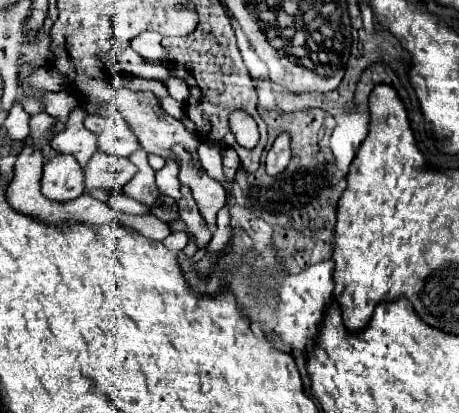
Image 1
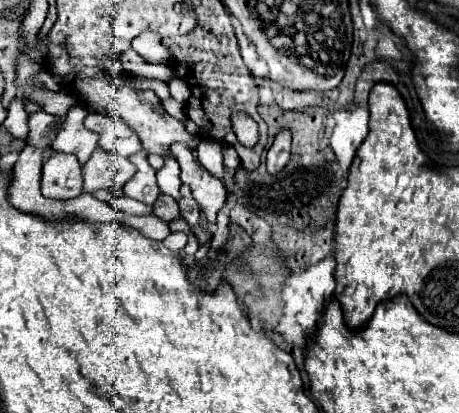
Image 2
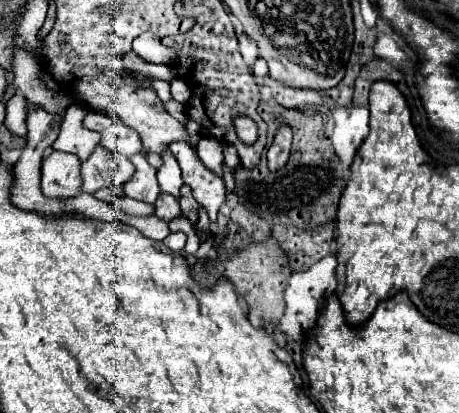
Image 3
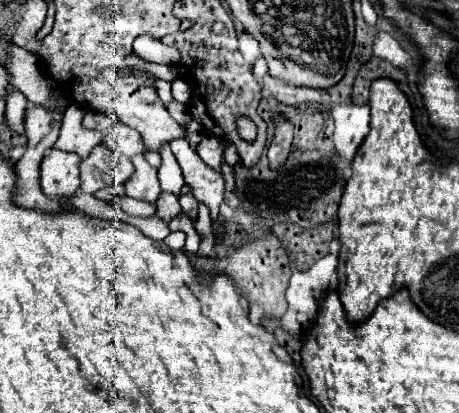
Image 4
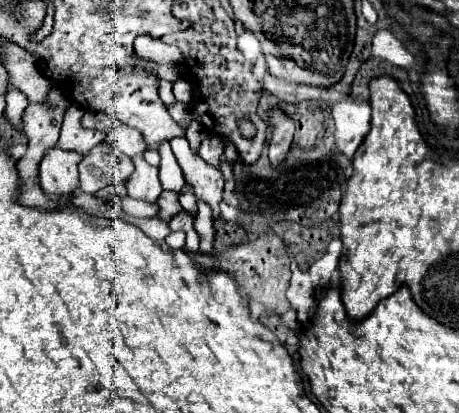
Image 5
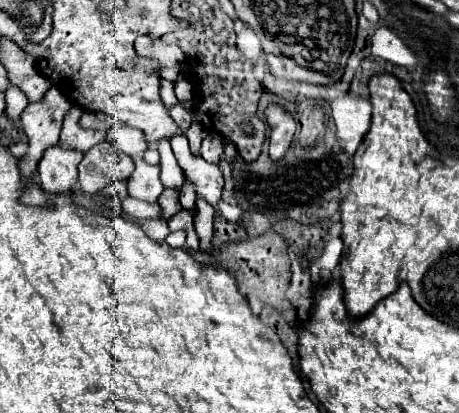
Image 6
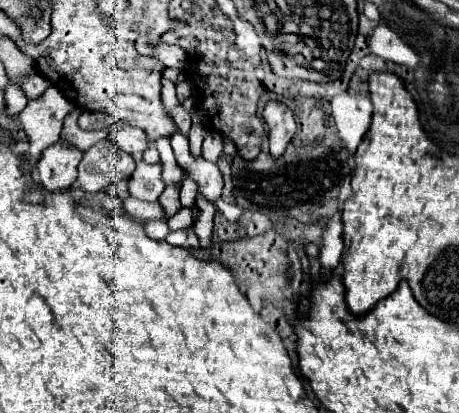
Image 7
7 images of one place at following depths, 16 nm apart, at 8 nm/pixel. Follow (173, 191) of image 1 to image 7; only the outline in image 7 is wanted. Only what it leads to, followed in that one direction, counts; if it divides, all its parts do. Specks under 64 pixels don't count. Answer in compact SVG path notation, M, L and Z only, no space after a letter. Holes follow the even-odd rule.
M162 138L156 142L156 148L160 152L160 164L162 164L162 182L164 186L182 186L182 168L178 166L174 152L170 148L168 138Z

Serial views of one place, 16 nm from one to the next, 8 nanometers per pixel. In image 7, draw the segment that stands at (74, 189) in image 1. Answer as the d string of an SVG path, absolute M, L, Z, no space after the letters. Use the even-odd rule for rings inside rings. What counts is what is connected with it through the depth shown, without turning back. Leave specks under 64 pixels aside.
M56 142L48 146L36 166L38 182L44 190L62 192L76 186L76 168L82 160L82 152L72 146Z

